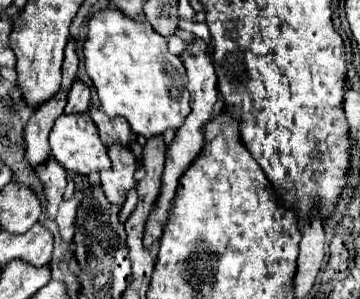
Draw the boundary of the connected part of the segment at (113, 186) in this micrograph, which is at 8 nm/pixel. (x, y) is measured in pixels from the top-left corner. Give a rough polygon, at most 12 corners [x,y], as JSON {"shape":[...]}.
{"shape":[[121,142],[107,148],[111,168],[101,170],[105,196],[123,204],[137,186],[135,156]]}

